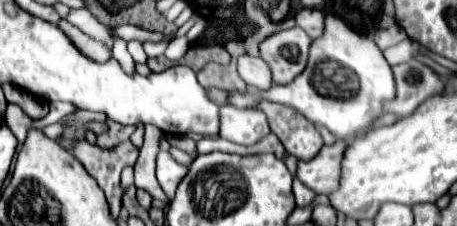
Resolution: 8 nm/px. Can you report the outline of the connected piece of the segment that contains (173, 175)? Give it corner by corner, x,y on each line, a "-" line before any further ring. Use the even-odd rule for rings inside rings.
167,152
157,154
157,180
169,200
171,196
175,196
175,188
185,174
187,174
187,166
179,164
171,154

